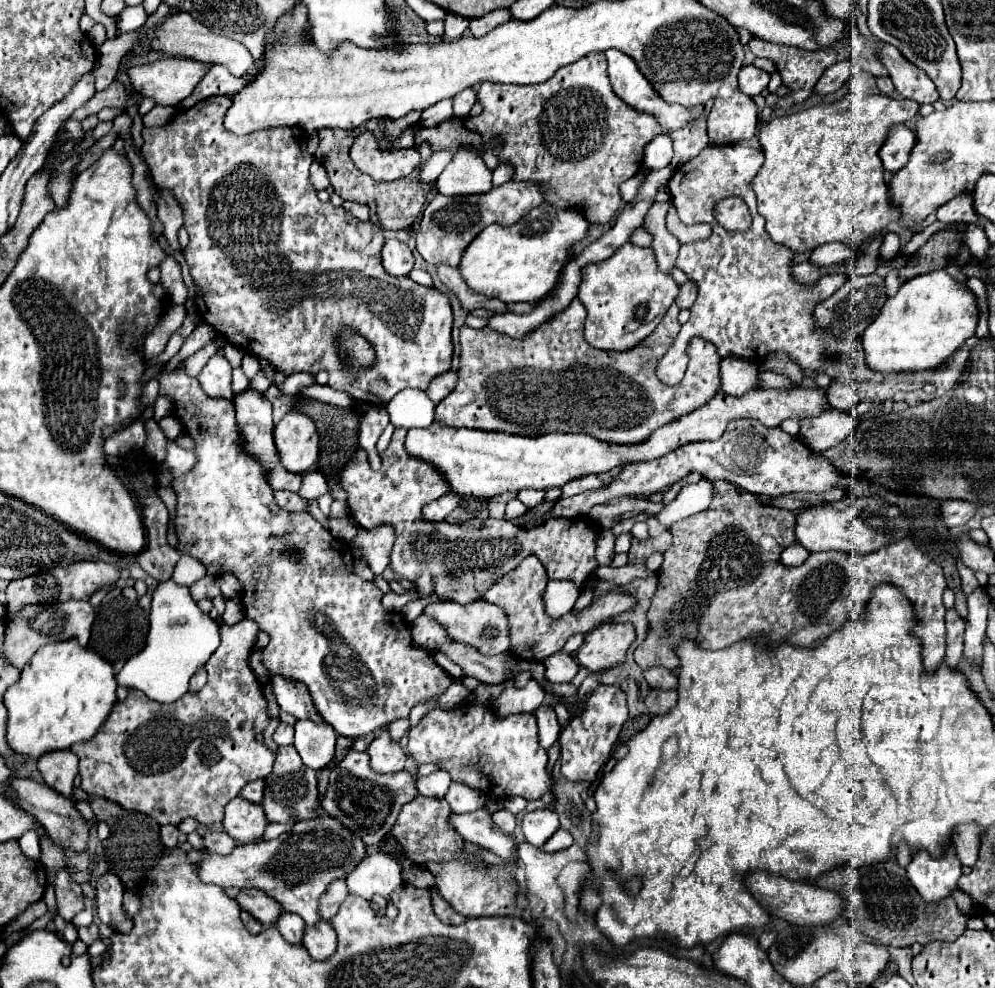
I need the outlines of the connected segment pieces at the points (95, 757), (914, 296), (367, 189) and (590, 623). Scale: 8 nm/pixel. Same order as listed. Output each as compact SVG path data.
M243 618L239 624L235 626L227 626L223 624L221 626L221 644L219 648L215 650L215 654L209 658L209 662L205 664L205 670L207 670L207 684L197 692L197 694L191 694L187 692L185 696L181 696L177 702L173 704L157 704L153 700L149 700L145 694L141 694L139 690L131 688L127 698L117 702L109 714L109 718L103 722L101 730L89 740L89 742L79 742L77 746L71 746L71 752L77 754L79 758L79 776L81 776L81 788L87 792L87 794L93 794L93 796L101 796L101 798L107 798L107 800L113 800L117 802L119 806L123 806L125 810L135 810L135 812L141 812L141 814L147 814L151 818L155 818L159 824L179 824L181 820L185 818L195 818L197 822L209 826L209 824L217 824L223 820L223 808L229 800L233 800L235 796L239 796L239 792L243 790L243 786L251 780L257 780L257 778L267 778L267 774L271 772L271 766L273 766L273 752L265 746L265 742L259 742L255 736L259 732L265 730L265 726L269 724L269 716L267 716L267 702L263 698L263 692L261 692L261 686L257 682L257 678L251 674L249 670L249 654L251 654L251 648L255 644L255 638L257 638L257 632L259 632L259 626L255 622L249 622L247 618Z
M933 270L907 280L893 298L887 298L879 316L863 334L867 366L875 372L919 372L943 364L967 338L975 336L979 304L969 286L957 282L947 270Z
M371 120L367 124L363 124L361 128L357 130L339 130L339 128L323 128L319 130L319 148L315 152L315 160L319 164L325 166L327 174L329 174L329 180L331 180L331 186L335 188L335 192L343 198L343 200L353 200L353 202L359 202L359 204L369 204L369 202L375 202L377 204L377 216L379 216L379 224L387 230L401 230L401 228L409 228L417 214L423 210L423 204L425 204L425 196L427 196L427 190L431 188L431 184L419 184L417 182L417 176L419 176L419 168L415 168L409 176L405 178L399 178L399 180L393 180L393 182L377 182L373 178L365 178L365 174L353 164L351 156L349 156L349 148L351 144L355 142L355 138L365 132L365 130L371 130L375 134L383 134L383 126L381 126L381 120Z
M529 556L515 570L507 572L503 578L499 578L491 588L487 588L481 594L483 602L495 604L495 606L503 608L503 612L507 614L509 638L511 638L509 650L511 650L511 654L515 654L521 660L527 658L527 660L543 662L549 654L555 654L557 650L561 650L565 646L565 642L569 640L569 636L579 634L579 632L589 634L595 626L599 626L607 618L623 614L623 612L635 608L635 604L637 604L635 596L613 590L613 592L607 592L607 594L595 598L587 608L583 608L579 612L567 612L561 618L551 618L551 616L547 616L545 604L543 604L545 586L547 586L547 574L545 574L543 564L539 562L539 558Z

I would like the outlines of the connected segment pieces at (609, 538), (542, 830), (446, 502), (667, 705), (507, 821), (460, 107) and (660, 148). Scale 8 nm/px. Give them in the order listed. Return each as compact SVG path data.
M601 530L599 532L599 538L597 538L597 562L599 564L609 564L611 562L611 556L615 554L615 534L611 530Z
M541 808L525 814L521 826L529 844L543 846L559 830L559 816L553 810Z
M447 494L447 496L441 496L429 504L423 506L423 518L427 522L441 522L449 512L453 512L457 508L457 502L461 502L461 496L459 494Z
M651 690L647 700L645 700L645 704L647 704L651 714L663 716L663 714L667 714L677 704L677 692L673 692L673 690L667 690L667 692Z
M499 810L493 814L493 822L497 824L504 834L512 835L517 826L516 816L509 810Z
M471 88L471 90L461 90L461 92L453 98L453 112L455 112L455 116L465 118L465 116L469 114L469 110L473 108L475 100L477 100L477 94L475 94L473 88Z
M657 136L645 148L645 166L663 168L673 158L673 142L669 136Z

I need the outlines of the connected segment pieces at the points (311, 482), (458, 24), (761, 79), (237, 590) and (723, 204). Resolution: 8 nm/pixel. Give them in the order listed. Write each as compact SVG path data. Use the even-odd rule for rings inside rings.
M309 472L309 474L303 476L303 484L299 488L301 498L311 500L311 498L319 498L319 496L323 496L327 492L329 492L329 486L327 486L327 482L323 480L323 476L319 472ZM317 478L321 478L321 482Z
M447 14L445 18L445 40L457 40L461 38L469 28L469 20L457 16L457 14Z
M743 66L739 72L739 90L747 96L761 94L769 84L769 74L755 66Z
M223 574L219 578L219 584L221 584L223 598L237 598L241 594L241 584L237 582L237 578L233 574Z
M725 198L715 206L715 218L719 220L719 224L727 230L733 232L741 232L745 228L749 228L751 224L751 216L749 210L745 206L745 202L741 198Z

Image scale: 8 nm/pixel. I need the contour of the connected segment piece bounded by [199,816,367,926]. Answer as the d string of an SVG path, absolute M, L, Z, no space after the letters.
M323 816L305 822L297 822L289 832L269 842L239 844L229 856L205 854L199 862L199 874L203 882L217 884L221 888L257 888L269 898L277 900L283 910L299 914L309 926L319 922L317 902L329 882L347 878L347 874L367 856L365 842L349 832L337 818Z

